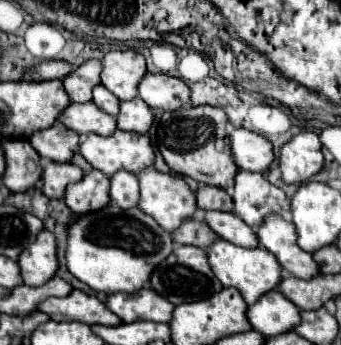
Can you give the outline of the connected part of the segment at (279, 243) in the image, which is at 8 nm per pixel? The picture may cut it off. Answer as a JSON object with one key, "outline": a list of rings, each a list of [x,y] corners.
{"outline":[[[266,214],[254,232],[258,244],[270,250],[288,274],[296,278],[310,278],[318,274],[318,264],[312,260],[312,254],[298,248],[292,222],[284,220],[278,214]]]}

